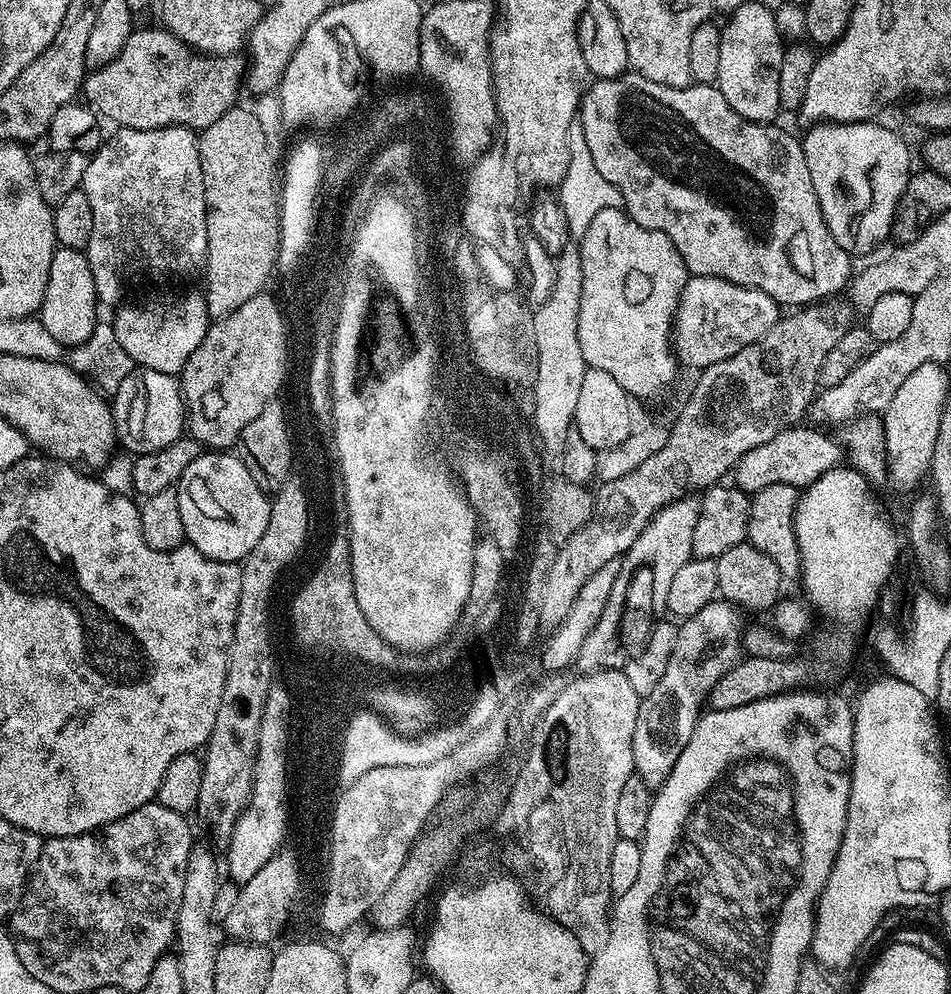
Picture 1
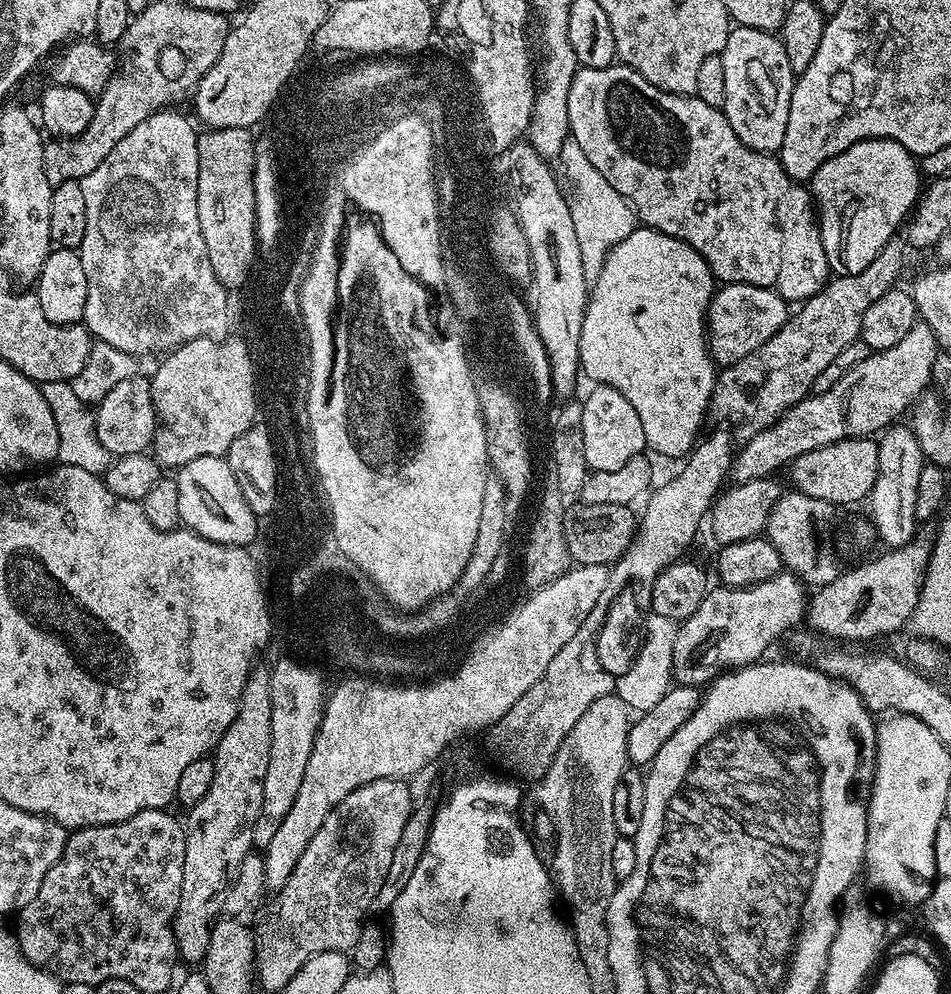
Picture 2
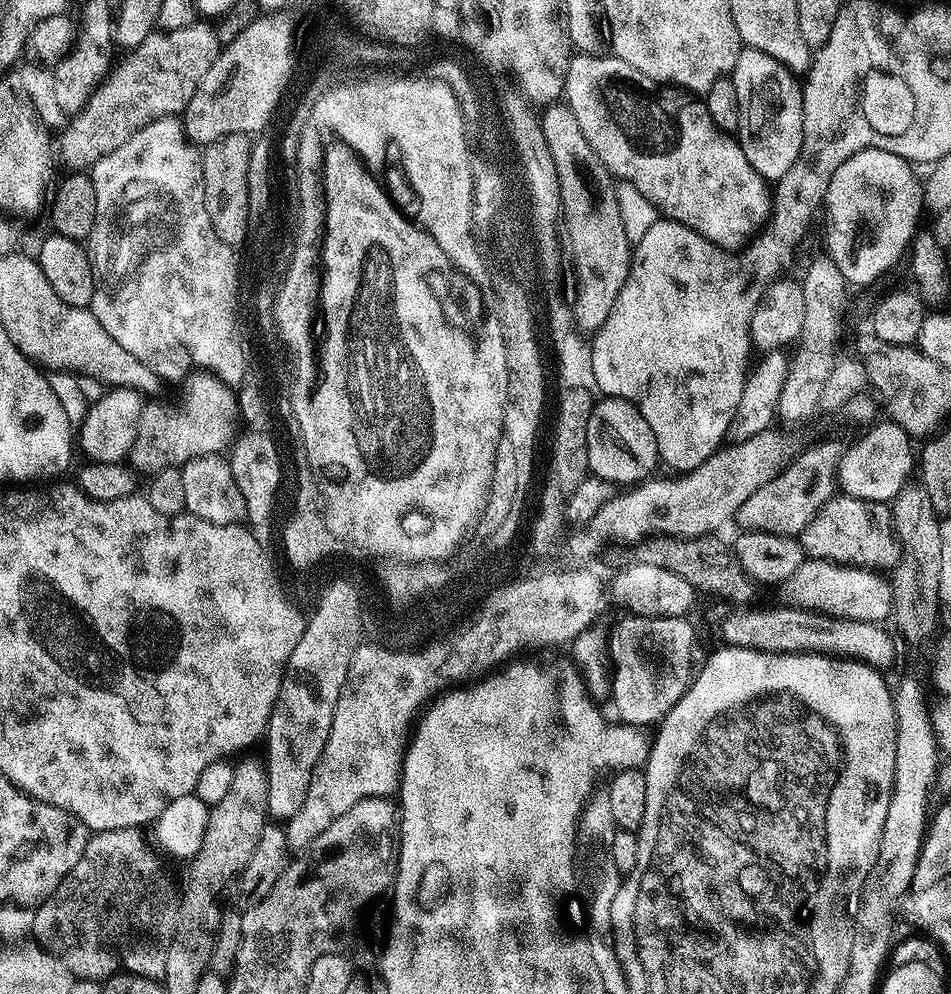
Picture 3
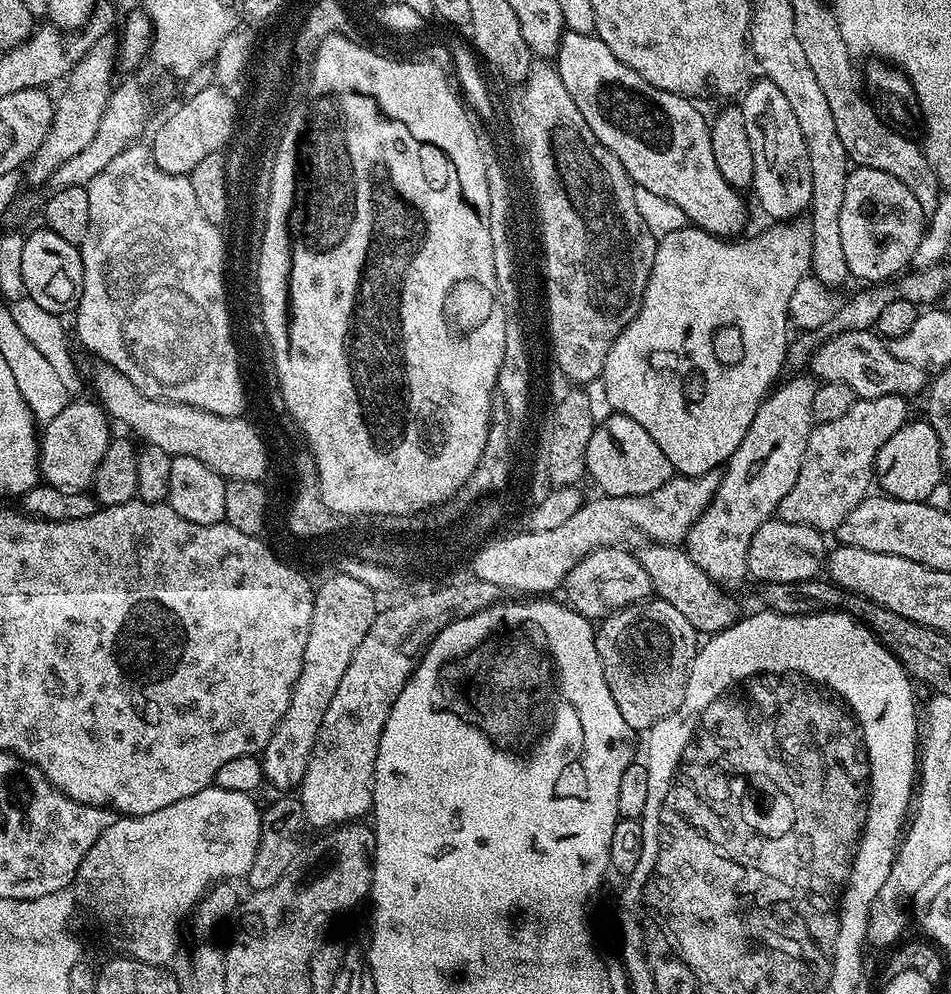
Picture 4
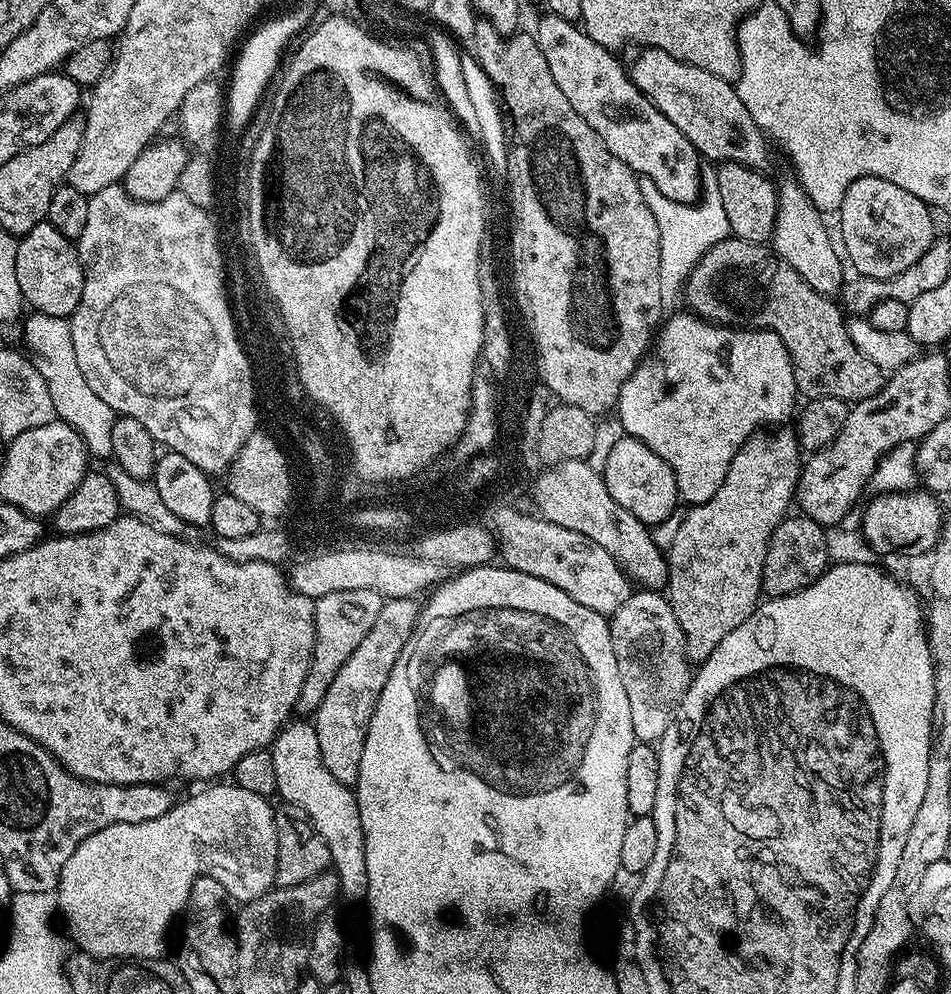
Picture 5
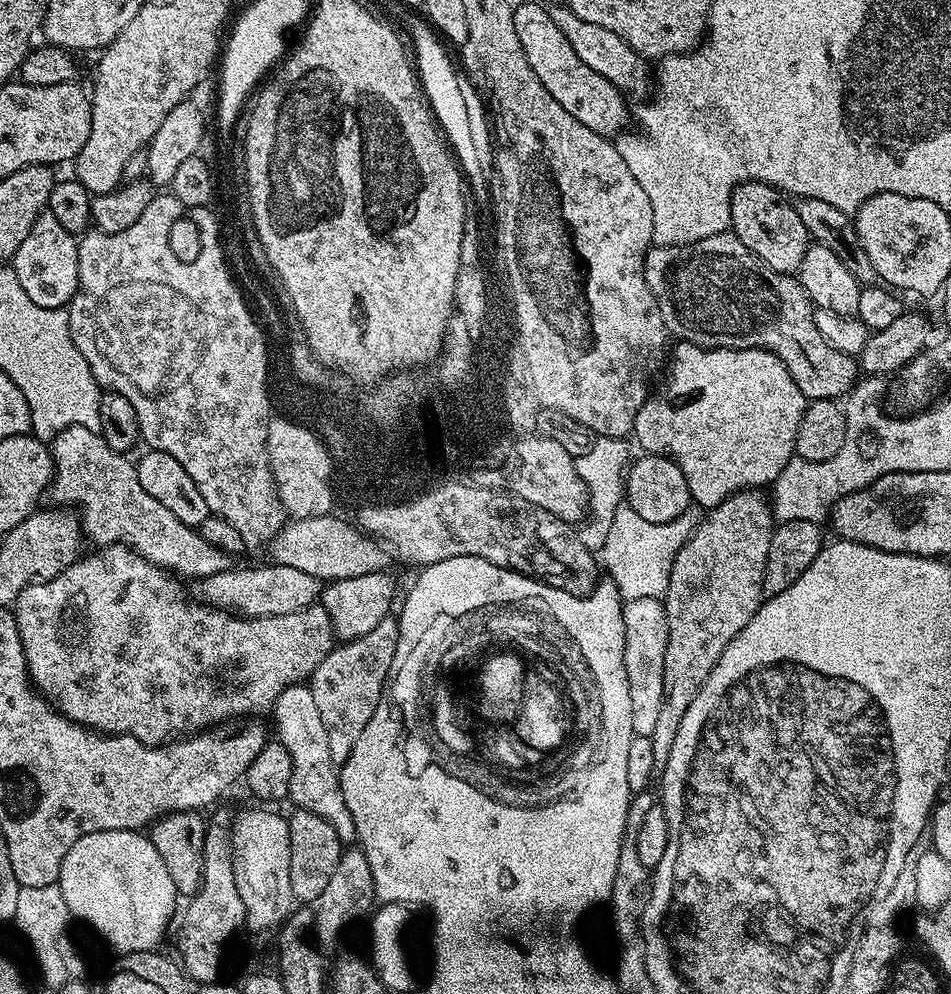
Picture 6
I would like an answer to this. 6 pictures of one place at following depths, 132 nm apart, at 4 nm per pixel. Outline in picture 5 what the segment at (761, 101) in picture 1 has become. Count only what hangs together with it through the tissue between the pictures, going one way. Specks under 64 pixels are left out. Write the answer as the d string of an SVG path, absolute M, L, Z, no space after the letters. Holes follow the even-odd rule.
M795 178L779 181L776 197L778 198L778 214L776 227L772 230L771 247L777 256L781 256L794 270L798 270L801 278L818 294L829 298L841 291L846 279L844 268L840 265L840 256L828 237L828 228L824 225L825 217L808 196L808 192Z

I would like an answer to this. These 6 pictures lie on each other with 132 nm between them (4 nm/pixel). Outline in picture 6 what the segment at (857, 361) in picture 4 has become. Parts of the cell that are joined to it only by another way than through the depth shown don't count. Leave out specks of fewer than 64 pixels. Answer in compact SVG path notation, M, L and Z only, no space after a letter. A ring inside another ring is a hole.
M731 230L719 232L710 238L702 238L693 244L681 244L679 246L662 244L649 248L648 253L644 256L644 277L646 278L646 286L650 286L650 294L654 294L654 298L658 302L664 331L669 337L677 336L675 338L677 341L697 344L700 348L761 348L767 352L772 352L782 362L782 366L786 366L786 370L790 370L790 378L794 378L794 386L798 386L798 390L802 390L805 401L808 402L814 400L839 401L841 398L847 397L848 393L852 391L852 387L856 385L858 379L857 361L853 357L834 350L834 346L830 346L830 342L826 342L826 338L822 338L822 334L818 334L814 305L799 279L792 274L770 270L770 266L766 266L766 262L762 262L762 258L758 258L758 254L754 254L750 250L746 250L746 246L742 246L740 239Z

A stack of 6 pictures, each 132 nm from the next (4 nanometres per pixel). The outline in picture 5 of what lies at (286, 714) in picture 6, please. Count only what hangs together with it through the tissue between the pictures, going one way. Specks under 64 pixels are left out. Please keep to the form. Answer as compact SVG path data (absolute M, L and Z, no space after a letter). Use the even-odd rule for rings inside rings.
M302 718L295 720L289 721L277 732L270 746L277 773L277 795L285 803L304 810L311 818L330 850L331 867L339 878L341 899L348 904L361 905L368 899L369 875L366 871L365 834L355 791L327 770L322 761L315 725Z

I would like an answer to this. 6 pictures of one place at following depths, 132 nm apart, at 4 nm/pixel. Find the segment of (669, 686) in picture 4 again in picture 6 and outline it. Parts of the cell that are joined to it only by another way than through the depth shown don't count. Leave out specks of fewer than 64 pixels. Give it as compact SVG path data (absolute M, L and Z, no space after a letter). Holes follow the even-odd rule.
M634 598L624 601L622 614L626 646L626 678L630 686L630 722L632 731L638 736L651 736L658 723L664 697L664 659L668 646L668 619L663 599Z

